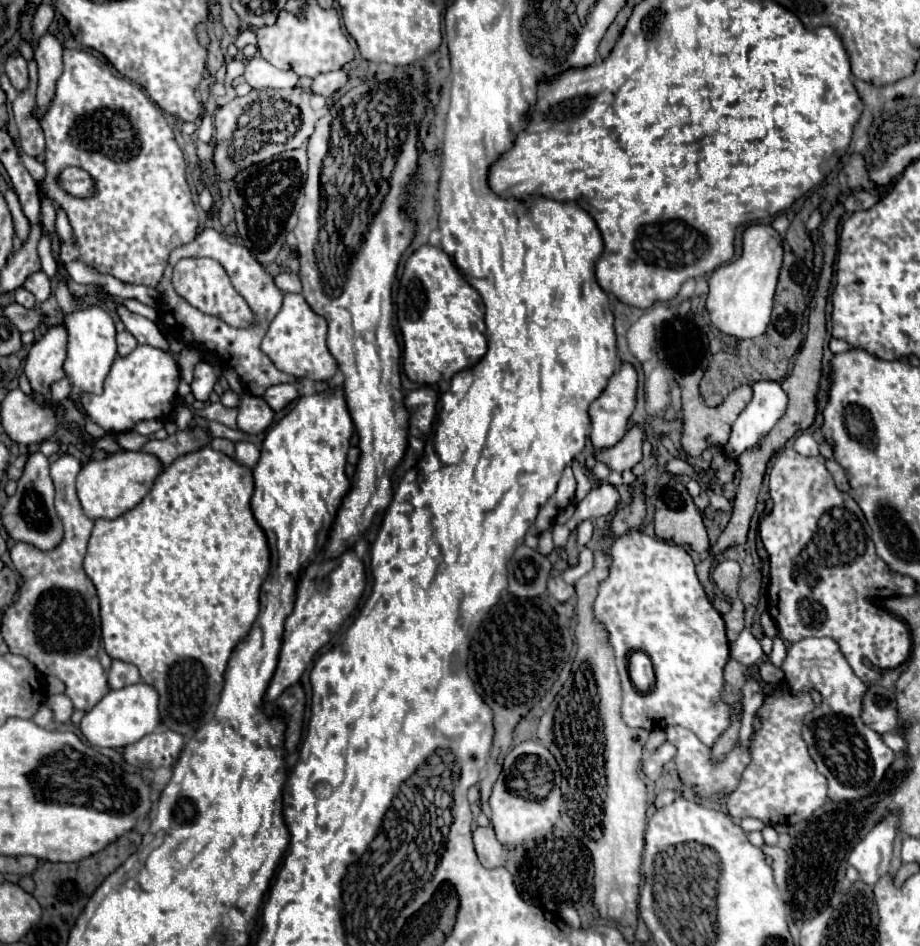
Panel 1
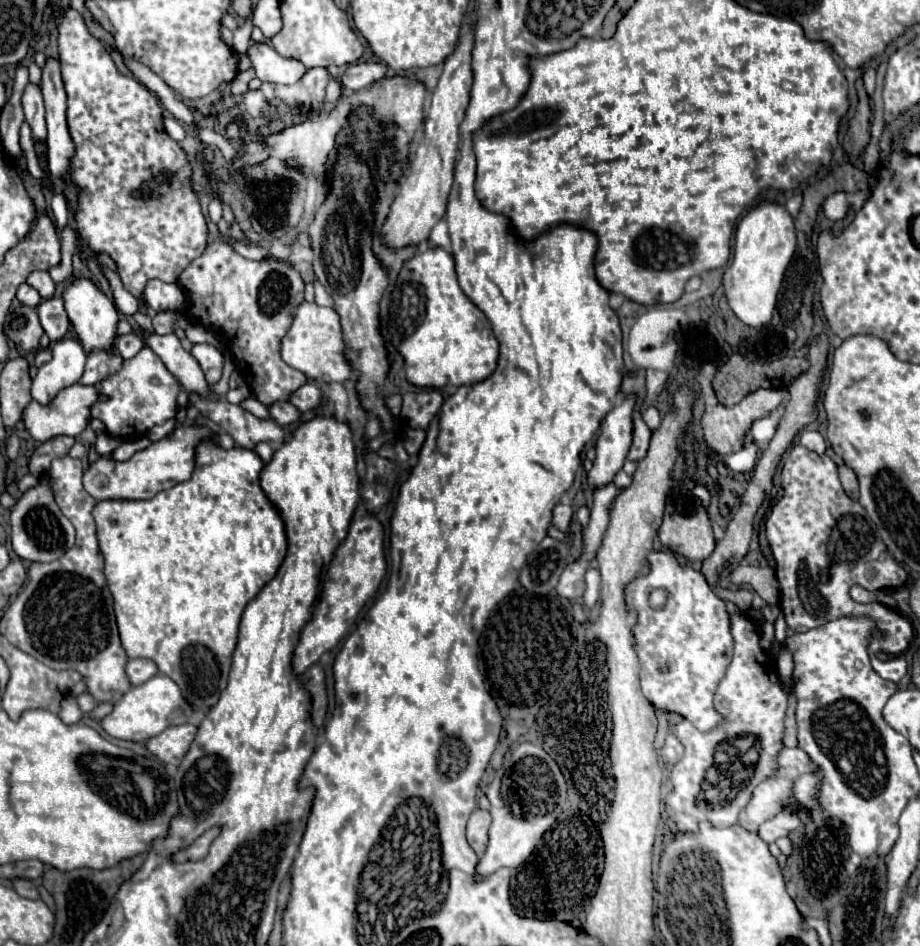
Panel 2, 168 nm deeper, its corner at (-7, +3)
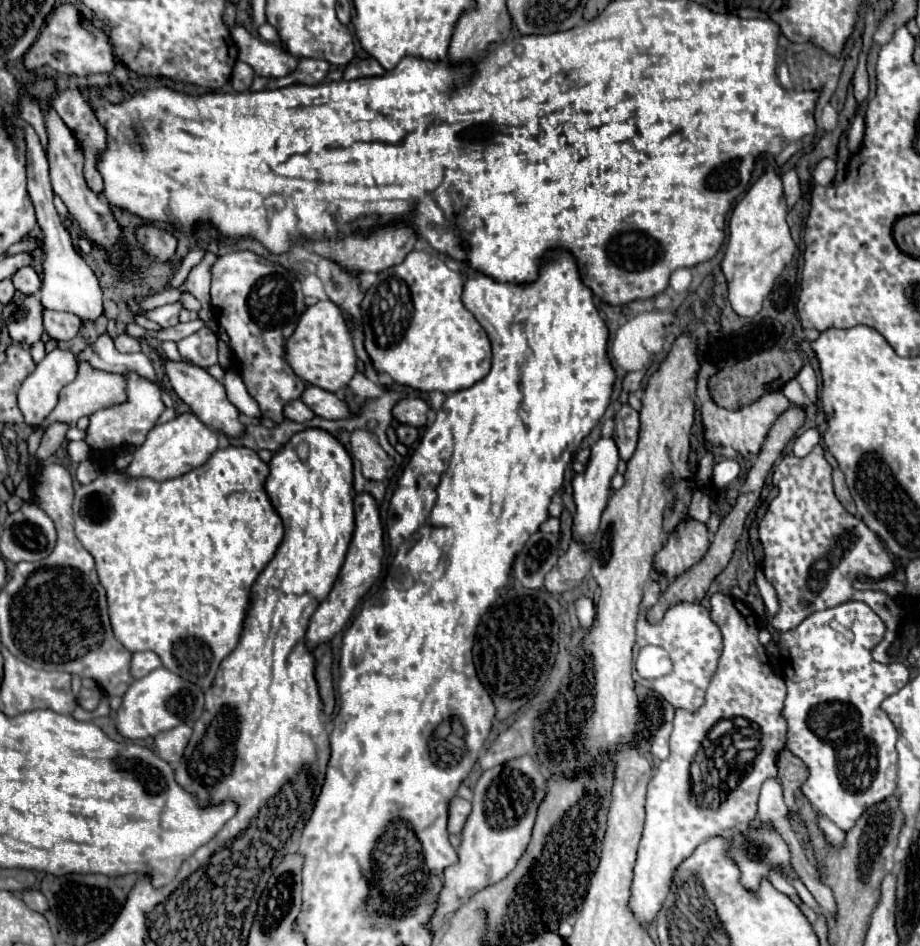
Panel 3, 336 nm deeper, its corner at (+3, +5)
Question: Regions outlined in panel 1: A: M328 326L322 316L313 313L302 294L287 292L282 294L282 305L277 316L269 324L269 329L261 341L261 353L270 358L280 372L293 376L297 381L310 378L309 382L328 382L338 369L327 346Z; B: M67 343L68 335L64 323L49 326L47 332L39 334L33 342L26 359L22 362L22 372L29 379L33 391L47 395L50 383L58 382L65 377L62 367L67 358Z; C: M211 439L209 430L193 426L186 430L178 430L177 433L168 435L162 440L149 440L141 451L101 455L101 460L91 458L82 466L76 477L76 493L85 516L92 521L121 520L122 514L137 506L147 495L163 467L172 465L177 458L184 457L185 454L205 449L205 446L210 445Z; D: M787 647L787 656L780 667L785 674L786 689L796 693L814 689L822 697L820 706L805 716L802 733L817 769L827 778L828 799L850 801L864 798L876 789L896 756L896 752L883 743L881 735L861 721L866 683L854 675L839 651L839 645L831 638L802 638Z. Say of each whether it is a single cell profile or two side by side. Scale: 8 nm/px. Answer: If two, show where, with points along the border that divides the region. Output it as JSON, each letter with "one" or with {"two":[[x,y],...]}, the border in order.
{"A":"one","B":"one","C":{"two":[[141,451],[151,453],[163,466]]},"D":"one"}

